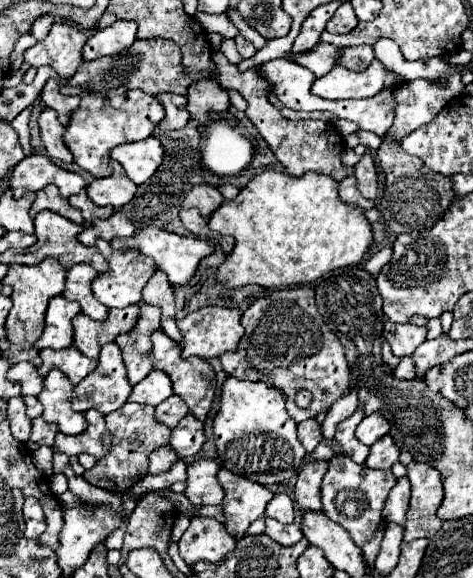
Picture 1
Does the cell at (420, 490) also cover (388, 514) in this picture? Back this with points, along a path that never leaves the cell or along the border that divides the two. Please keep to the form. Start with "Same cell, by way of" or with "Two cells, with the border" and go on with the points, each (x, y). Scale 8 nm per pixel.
Two cells, with the border (404, 528), (406, 527), (406, 516), (407, 511), (409, 510), (409, 503), (411, 500), (411, 488), (407, 476)

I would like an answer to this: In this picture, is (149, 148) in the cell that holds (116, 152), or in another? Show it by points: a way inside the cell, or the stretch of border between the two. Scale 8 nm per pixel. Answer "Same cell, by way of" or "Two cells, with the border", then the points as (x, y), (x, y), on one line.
Same cell, by way of (133, 149)

